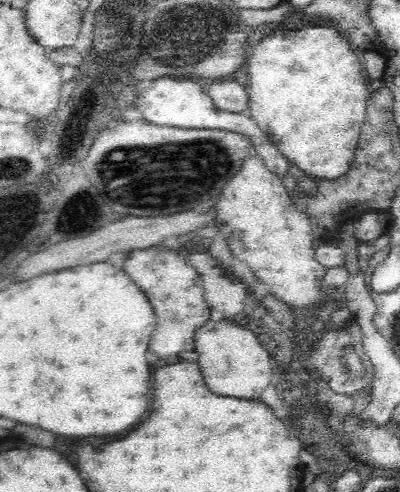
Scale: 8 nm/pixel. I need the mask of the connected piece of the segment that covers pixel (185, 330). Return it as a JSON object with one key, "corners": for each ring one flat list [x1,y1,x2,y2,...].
{"corners":[[161,247,130,251,128,261,124,261,124,269,128,277,138,285,138,289,150,299,156,313,156,331,150,339,150,351,158,359,166,359,170,355,178,355,182,351,192,351,193,331,208,321,208,305,202,299,202,283,198,273,188,267,182,259,174,255,174,251]]}

